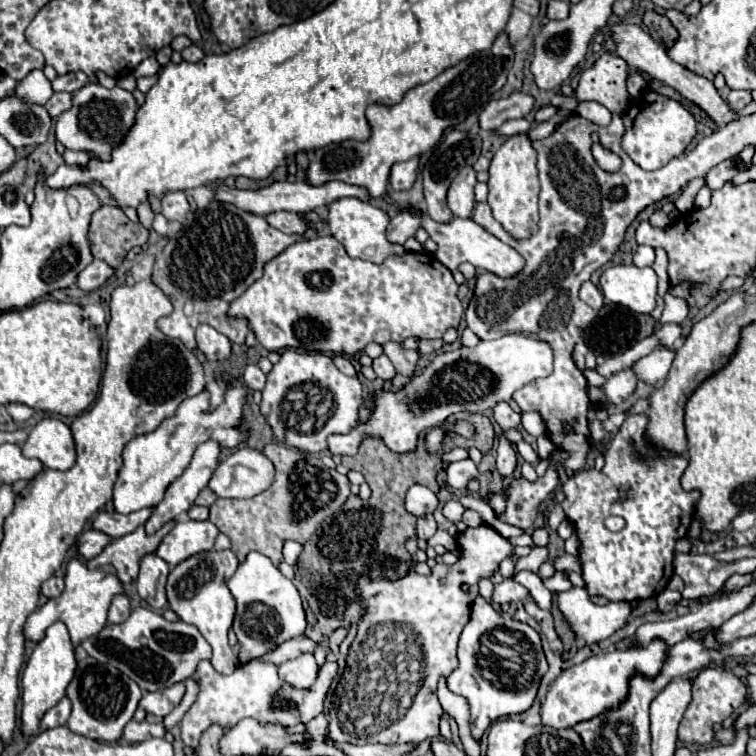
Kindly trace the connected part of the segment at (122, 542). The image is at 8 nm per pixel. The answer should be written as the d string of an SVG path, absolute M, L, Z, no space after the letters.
M168 522L160 530L156 530L152 536L148 536L144 532L144 528L138 526L134 532L112 540L96 558L88 560L86 564L88 564L90 570L94 570L98 566L104 566L104 564L110 564L110 566L114 566L118 580L122 584L130 584L138 576L140 560L146 554L156 550L156 546L172 530L172 526L174 526L174 522Z

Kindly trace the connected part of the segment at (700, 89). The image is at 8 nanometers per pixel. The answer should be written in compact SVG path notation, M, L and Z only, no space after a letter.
M616 24L612 28L614 32L614 38L618 42L616 46L616 54L620 54L630 68L638 68L642 72L648 72L652 78L658 78L662 82L666 82L668 86L672 86L674 90L678 90L684 98L688 98L690 102L694 102L696 106L700 106L714 122L718 124L730 124L734 120L738 120L738 112L732 110L732 106L718 94L718 90L714 88L714 84L698 74L692 74L690 70L686 70L684 66L672 62L664 50L664 46L656 44L648 32L644 32L640 26L632 26L632 24Z

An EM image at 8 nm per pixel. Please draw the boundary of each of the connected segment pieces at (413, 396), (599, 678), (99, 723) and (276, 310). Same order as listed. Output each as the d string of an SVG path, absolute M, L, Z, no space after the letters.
M506 334L496 340L480 340L474 348L462 346L458 350L446 350L400 390L376 390L370 396L372 406L368 412L372 416L366 422L358 422L348 434L328 436L330 452L354 456L364 438L362 430L370 430L370 438L380 438L392 452L414 452L420 434L440 426L448 416L458 412L484 412L500 400L508 402L516 390L550 372L550 346L526 334Z
M650 642L646 648L612 650L606 654L590 656L582 664L564 670L554 680L554 686L548 690L546 700L542 702L542 724L552 728L572 728L576 722L594 718L604 710L616 708L624 700L624 694L628 694L628 678L634 674L634 668L652 678L660 672L664 654L664 642Z
M86 656L84 660L78 660L76 674L66 690L66 696L72 702L68 728L76 734L100 742L118 742L120 730L132 720L142 694L144 692L140 690L140 686L128 676L124 676L118 668L110 664L100 664L94 658Z
M324 234L294 242L282 254L266 262L262 278L258 278L240 298L230 302L228 316L248 320L250 330L266 350L302 348L306 352L334 352L352 356L362 352L368 342L404 342L410 336L442 338L446 328L458 326L464 312L456 292L458 284L454 282L450 270L442 262L438 264L438 260L430 254L392 254L382 264L374 264L368 260L350 258L334 236Z

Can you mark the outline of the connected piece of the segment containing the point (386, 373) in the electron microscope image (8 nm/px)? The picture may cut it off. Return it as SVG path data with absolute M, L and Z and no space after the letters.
M384 354L372 360L372 368L374 368L374 372L376 372L382 380L392 380L392 378L394 378L394 374L396 374L396 370L394 370L392 362L390 362L390 360L388 360L388 356L384 356Z

